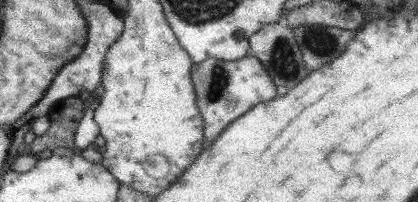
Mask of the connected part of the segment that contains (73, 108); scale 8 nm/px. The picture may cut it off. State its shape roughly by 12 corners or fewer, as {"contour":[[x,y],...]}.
{"contour":[[69,96],[47,113],[49,129],[27,152],[74,149],[79,116],[87,104]]}

